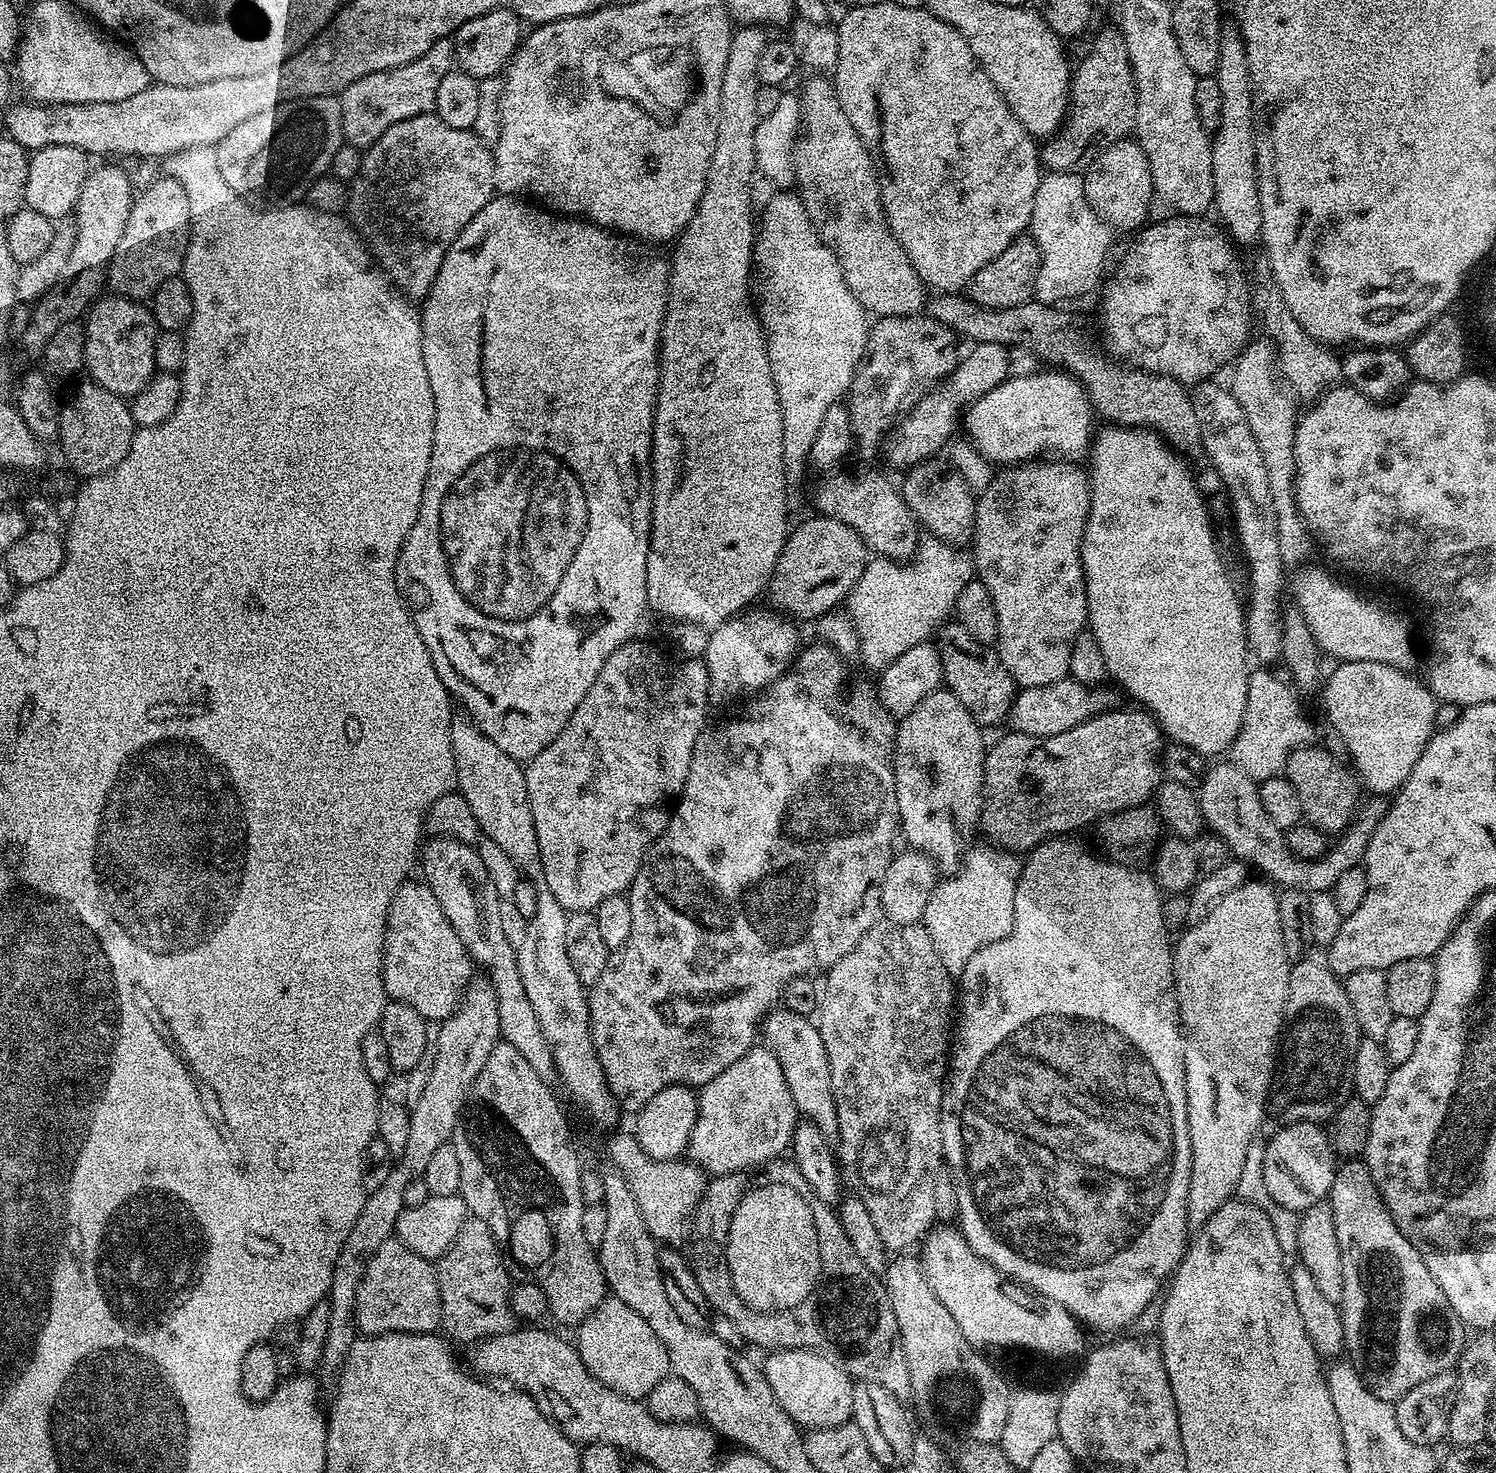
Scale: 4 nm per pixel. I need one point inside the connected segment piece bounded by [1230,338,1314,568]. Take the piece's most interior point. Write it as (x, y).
(1270, 411)

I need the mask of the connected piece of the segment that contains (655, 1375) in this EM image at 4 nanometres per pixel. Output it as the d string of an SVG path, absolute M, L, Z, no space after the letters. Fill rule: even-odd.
M606 1298L579 1324L577 1332L580 1333L574 1339L574 1347L586 1370L631 1400L643 1401L650 1390L672 1372L666 1346L662 1346L658 1334L654 1334L654 1330L650 1330L650 1326L626 1306L626 1302Z

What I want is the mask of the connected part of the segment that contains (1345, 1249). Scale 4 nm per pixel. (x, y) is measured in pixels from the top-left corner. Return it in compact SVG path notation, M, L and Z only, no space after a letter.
M1344 1162L1337 1167L1330 1203L1342 1254L1344 1293L1338 1307L1344 1327L1346 1356L1373 1394L1395 1402L1414 1390L1418 1382L1426 1382L1426 1378L1434 1378L1434 1374L1455 1369L1466 1343L1466 1329L1458 1314L1454 1314L1450 1302L1446 1302L1442 1286L1438 1286L1430 1270L1426 1270L1426 1262L1422 1262L1418 1250L1414 1250L1414 1246L1398 1230L1396 1219L1388 1211L1376 1183L1372 1181L1367 1163Z

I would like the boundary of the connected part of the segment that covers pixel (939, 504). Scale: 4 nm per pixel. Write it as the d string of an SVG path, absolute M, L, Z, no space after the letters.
M940 458L913 464L907 469L908 476L902 483L904 501L908 509L921 525L929 528L937 540L947 540L949 544L963 545L973 535L976 522L976 500L974 492L968 487L954 467L945 465Z

